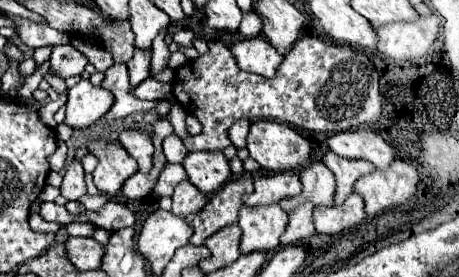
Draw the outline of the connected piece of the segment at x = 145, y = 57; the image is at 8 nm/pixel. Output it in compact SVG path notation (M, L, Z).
M136 48L132 60L128 62L128 70L130 70L130 88L146 80L150 74L150 52Z

